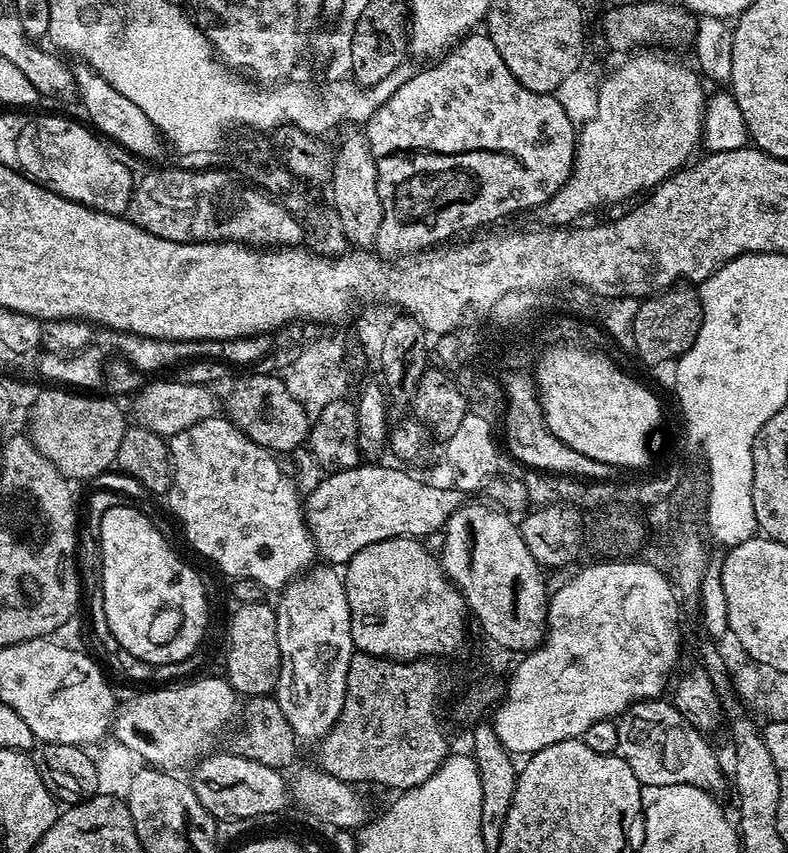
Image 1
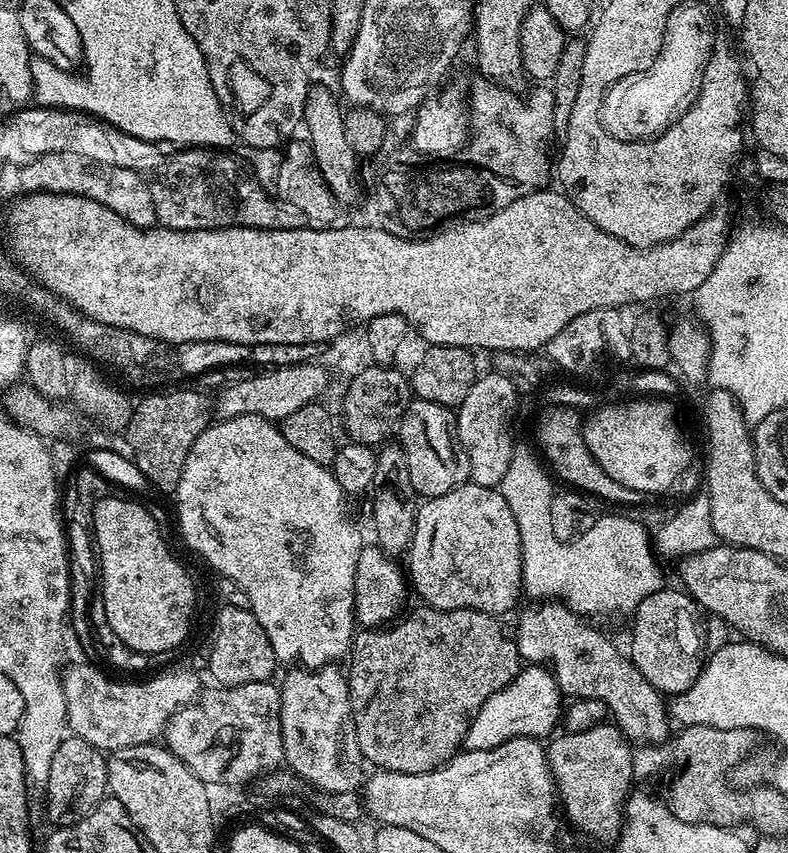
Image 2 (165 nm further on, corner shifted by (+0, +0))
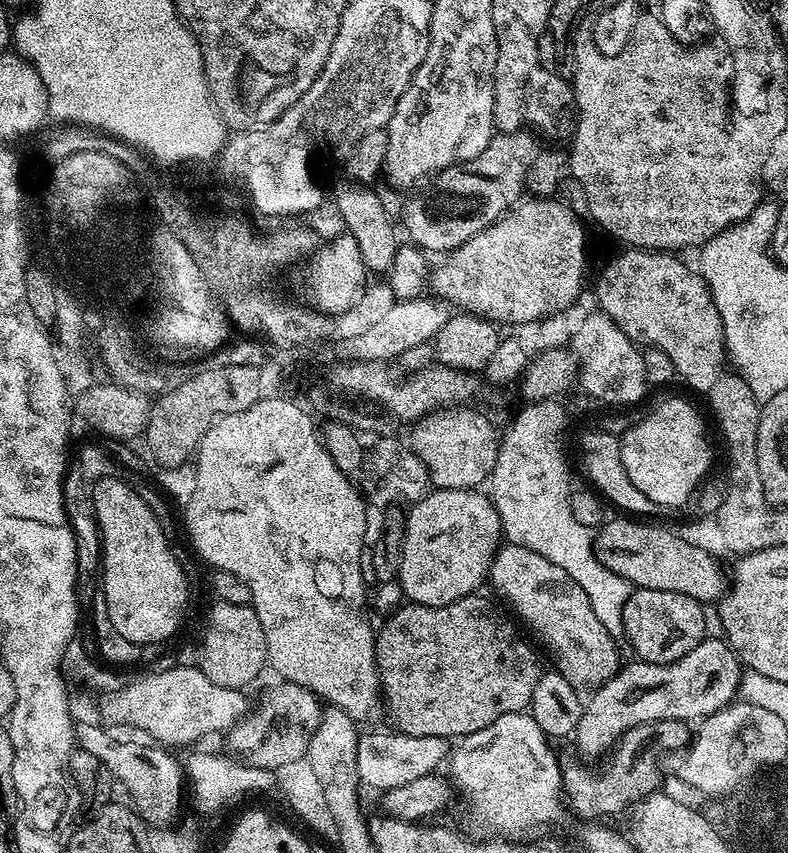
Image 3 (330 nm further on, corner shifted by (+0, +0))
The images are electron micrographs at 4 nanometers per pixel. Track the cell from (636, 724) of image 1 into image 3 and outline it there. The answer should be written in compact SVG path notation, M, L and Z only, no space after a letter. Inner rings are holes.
M505 543L499 547L496 556L492 560L490 571L490 585L524 619L524 624L548 647L548 652L552 655L555 671L562 674L562 678L570 683L577 690L595 689L601 684L611 679L615 672L619 672L622 667L618 641L608 633L606 626L598 622L598 617L594 614L594 606L586 598L586 590L562 570L562 566L554 566L542 554L534 554L534 550L526 550L517 544Z

